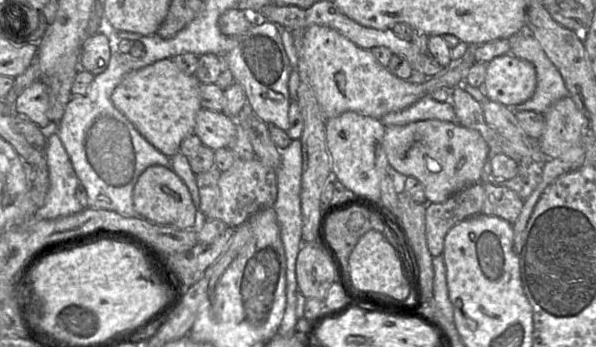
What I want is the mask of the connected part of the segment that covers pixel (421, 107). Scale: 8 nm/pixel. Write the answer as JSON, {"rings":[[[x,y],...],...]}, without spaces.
{"rings":[[[426,95],[413,105],[383,116],[380,121],[387,126],[403,126],[416,121],[439,120],[457,123],[457,117],[450,101],[438,102]]]}

